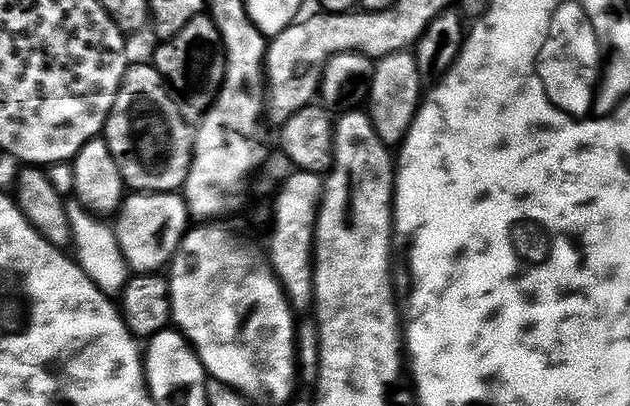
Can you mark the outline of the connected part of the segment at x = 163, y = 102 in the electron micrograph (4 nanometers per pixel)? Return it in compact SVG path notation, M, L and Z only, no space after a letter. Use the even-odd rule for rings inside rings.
M151 64L130 65L115 96L103 137L126 187L133 192L171 194L180 191L187 180L193 159L194 131L184 122L167 93L165 79Z

